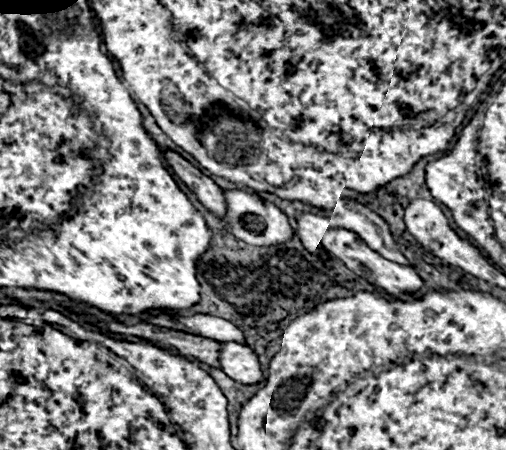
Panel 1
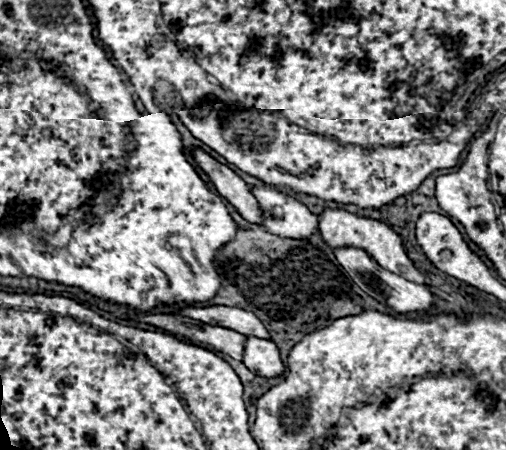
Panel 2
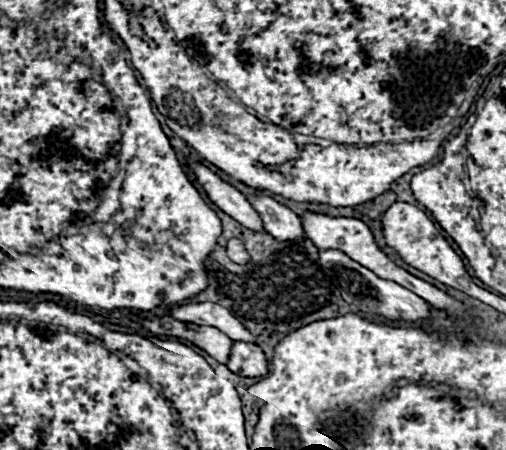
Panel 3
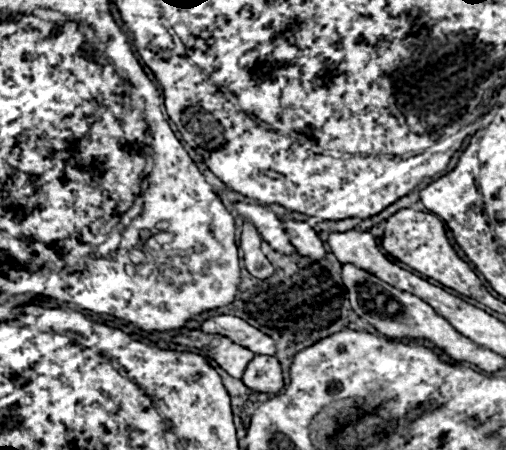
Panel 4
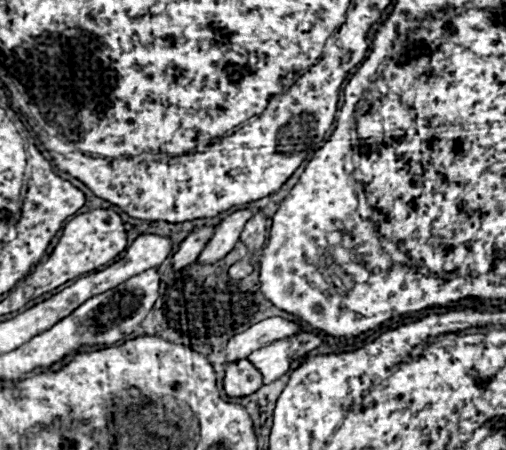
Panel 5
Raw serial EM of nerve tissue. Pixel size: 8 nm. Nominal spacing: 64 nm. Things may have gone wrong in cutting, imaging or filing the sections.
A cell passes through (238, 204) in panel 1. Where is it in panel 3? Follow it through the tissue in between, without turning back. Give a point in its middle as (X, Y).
(282, 224)

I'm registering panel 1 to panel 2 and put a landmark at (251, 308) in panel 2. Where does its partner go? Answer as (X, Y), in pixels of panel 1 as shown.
(234, 319)

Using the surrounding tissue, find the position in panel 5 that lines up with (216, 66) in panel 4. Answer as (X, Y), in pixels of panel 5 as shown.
(289, 66)

